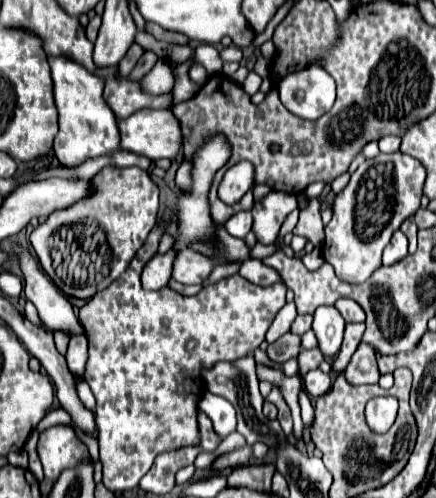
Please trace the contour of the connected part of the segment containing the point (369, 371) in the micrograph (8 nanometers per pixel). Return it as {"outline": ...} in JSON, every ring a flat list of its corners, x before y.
{"outline":[[361,342,357,346,349,366,345,368,345,376,351,384,377,384,381,374,377,368,375,350,367,342]]}

